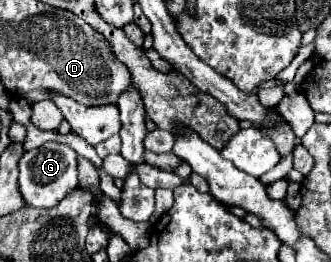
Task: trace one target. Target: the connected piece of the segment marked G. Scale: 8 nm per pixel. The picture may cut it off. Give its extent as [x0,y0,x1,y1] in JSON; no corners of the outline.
[19,142,79,208]

